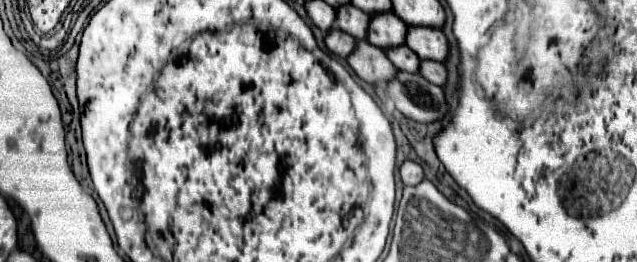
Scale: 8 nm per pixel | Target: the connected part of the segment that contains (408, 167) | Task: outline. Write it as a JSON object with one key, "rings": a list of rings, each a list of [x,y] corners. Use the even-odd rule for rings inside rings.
{"rings":[[[405,160],[399,168],[399,174],[401,174],[401,180],[403,184],[419,184],[423,180],[423,168],[417,164],[417,162],[411,162],[411,160]]]}

